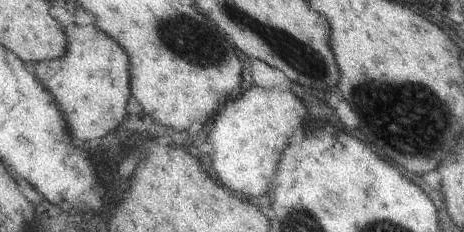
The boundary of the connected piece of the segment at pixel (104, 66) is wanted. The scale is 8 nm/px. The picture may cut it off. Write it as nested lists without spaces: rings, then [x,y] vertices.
[[[92,24],[85,26],[65,26],[66,54],[56,60],[44,60],[30,66],[38,82],[52,94],[56,100],[72,141],[102,138],[120,124],[128,114],[128,58],[122,48],[102,36]]]

